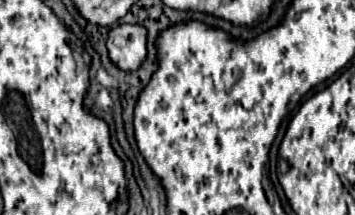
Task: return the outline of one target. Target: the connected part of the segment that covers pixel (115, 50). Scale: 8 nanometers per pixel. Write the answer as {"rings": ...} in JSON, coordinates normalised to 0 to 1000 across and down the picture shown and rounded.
{"rings":[[[332,112],[310,140],[299,214],[310,279],[332,316],[389,326],[417,251],[417,140],[400,112]]]}

